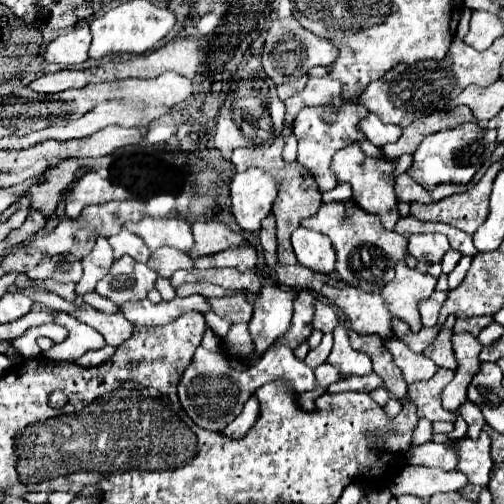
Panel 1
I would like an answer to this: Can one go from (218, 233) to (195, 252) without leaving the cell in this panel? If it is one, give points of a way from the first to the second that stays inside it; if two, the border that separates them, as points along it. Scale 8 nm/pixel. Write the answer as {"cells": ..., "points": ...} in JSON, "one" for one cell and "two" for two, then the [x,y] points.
{"cells":"one","points":[[207,239]]}

